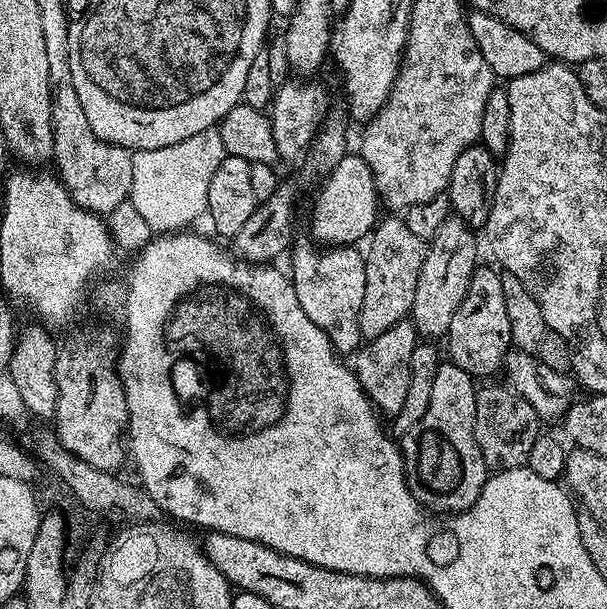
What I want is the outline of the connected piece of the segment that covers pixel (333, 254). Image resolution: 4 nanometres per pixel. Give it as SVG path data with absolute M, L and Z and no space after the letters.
M311 241L306 242L296 242L289 251L289 260L291 259L289 278L295 287L297 301L301 301L301 309L305 309L309 321L313 321L313 325L317 325L327 334L329 341L335 346L336 352L354 353L361 346L359 310L361 303L365 301L365 265L367 264L364 252L358 251L360 248L355 245L327 245L322 247Z

